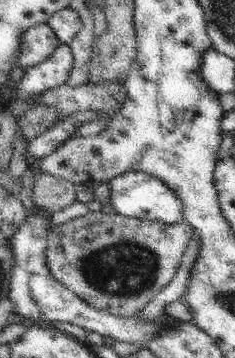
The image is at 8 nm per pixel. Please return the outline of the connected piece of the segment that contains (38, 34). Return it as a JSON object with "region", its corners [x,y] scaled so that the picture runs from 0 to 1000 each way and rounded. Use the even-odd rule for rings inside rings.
{"region":[[[179,64],[136,75],[102,98],[102,131],[85,154],[81,182],[106,198],[166,184],[196,165],[213,165],[264,131],[268,115],[213,64]]]}

